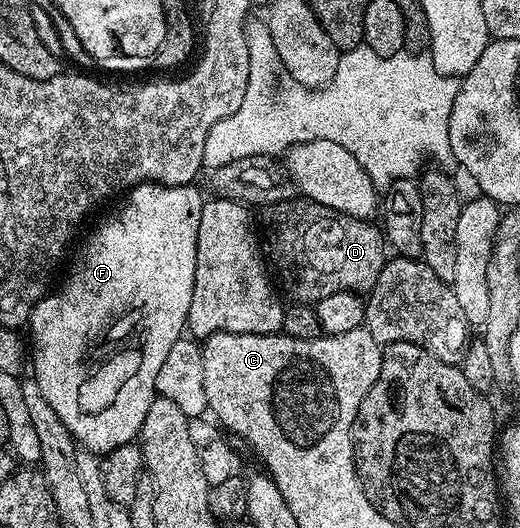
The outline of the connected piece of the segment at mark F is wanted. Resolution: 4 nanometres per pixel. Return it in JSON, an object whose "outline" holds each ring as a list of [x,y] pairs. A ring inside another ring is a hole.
{"outline":[[[145,183],[136,186],[123,198],[124,206],[109,221],[104,221],[84,241],[80,249],[80,258],[72,269],[72,274],[61,283],[60,289],[53,288],[44,294],[32,309],[27,328],[32,329],[32,373],[42,391],[42,399],[54,407],[58,419],[66,423],[66,431],[70,431],[77,446],[90,453],[103,455],[123,445],[133,444],[140,436],[140,428],[146,419],[146,411],[150,411],[150,403],[156,398],[158,371],[170,352],[170,347],[180,340],[188,323],[190,299],[194,295],[194,271],[196,270],[196,244],[198,243],[198,223],[202,223],[202,207],[206,197],[191,185],[157,185]]]}

